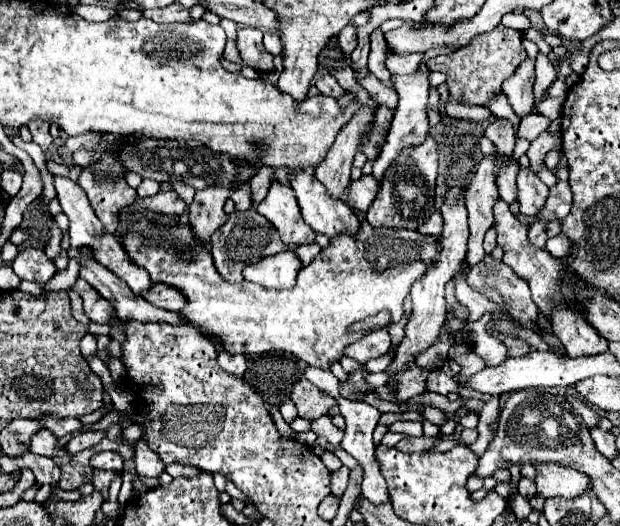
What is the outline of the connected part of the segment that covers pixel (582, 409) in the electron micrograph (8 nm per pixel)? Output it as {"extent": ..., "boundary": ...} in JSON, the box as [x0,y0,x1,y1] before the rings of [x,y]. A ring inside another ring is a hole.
{"extent":[565,396,599,428],"boundary":[[[565,396],[565,398],[573,404],[573,408],[577,410],[577,414],[585,420],[585,424],[587,424],[589,428],[591,428],[591,424],[595,424],[595,422],[599,420],[599,416],[597,416],[597,414],[595,414],[595,412],[593,412],[585,402],[583,402],[583,400],[579,400],[577,396]]]}

